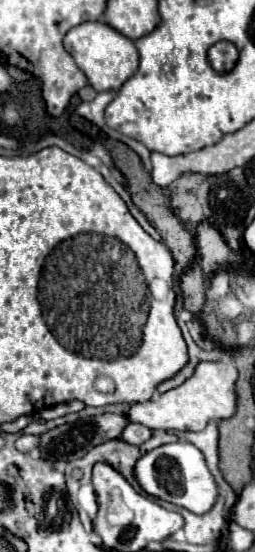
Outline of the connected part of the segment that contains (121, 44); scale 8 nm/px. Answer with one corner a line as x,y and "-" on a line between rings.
85,22
71,28
63,38
63,46
73,56
77,66
83,70
89,86
95,92
119,90
125,84
125,80
135,74
139,66
139,54
135,44
111,26
107,26
105,22

